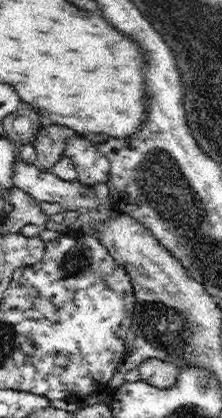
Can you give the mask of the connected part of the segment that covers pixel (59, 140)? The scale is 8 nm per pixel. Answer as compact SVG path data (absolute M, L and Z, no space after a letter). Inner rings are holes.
M45 122L44 127L34 137L34 149L37 153L35 164L46 172L60 161L66 142L78 135L70 127Z

